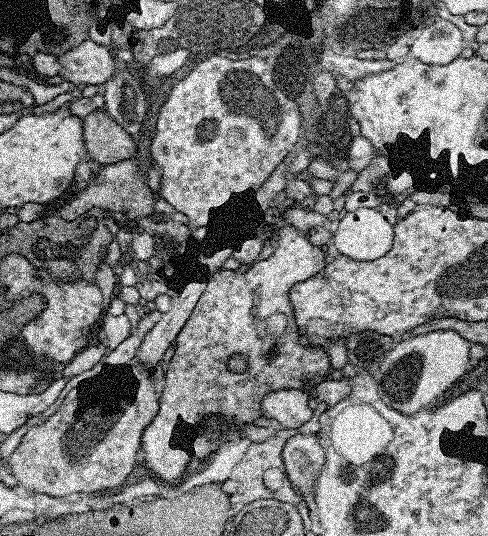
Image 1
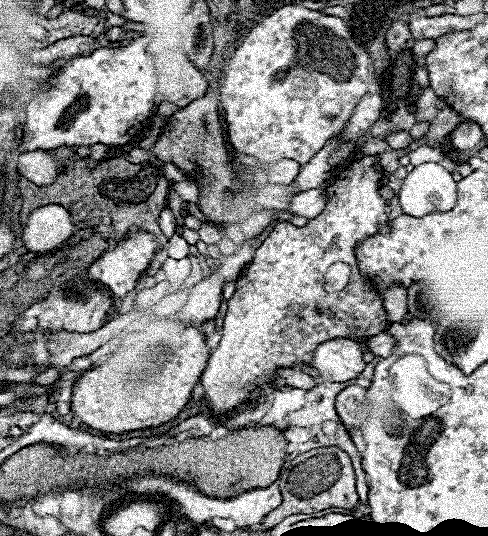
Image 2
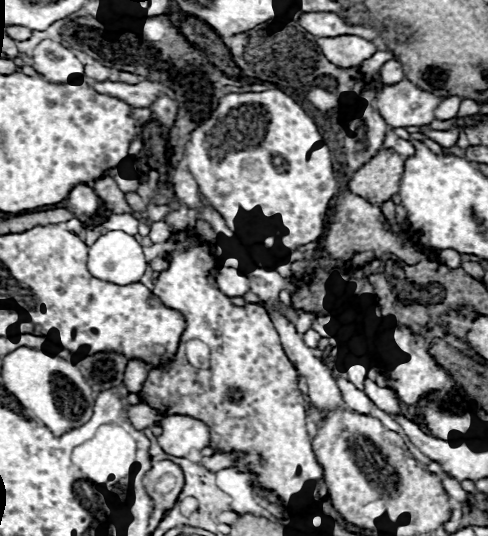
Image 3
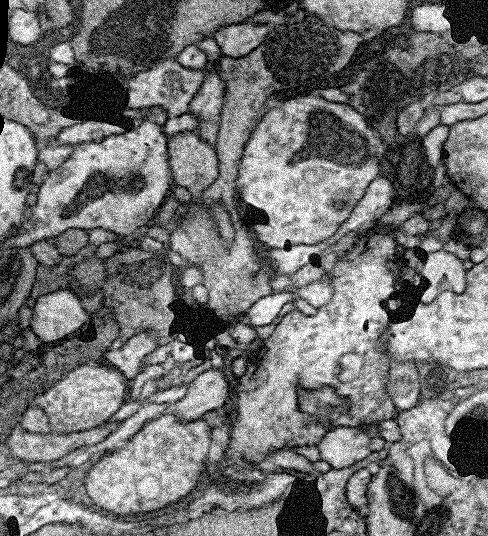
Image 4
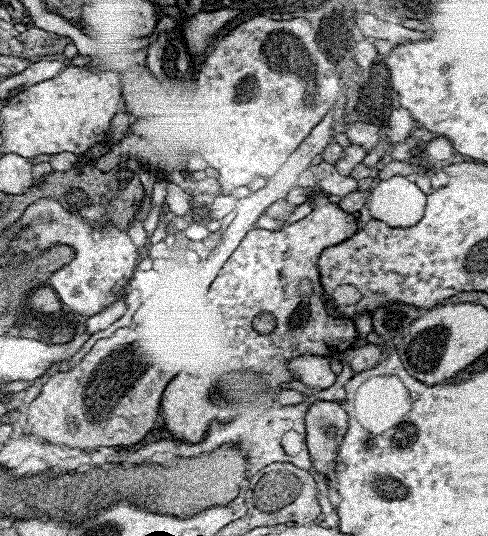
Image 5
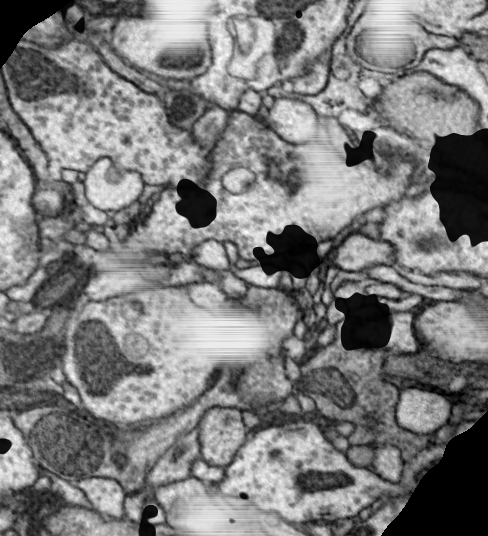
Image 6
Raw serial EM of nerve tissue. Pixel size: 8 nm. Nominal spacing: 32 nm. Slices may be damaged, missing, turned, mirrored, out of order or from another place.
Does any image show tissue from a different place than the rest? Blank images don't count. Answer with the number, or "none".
none

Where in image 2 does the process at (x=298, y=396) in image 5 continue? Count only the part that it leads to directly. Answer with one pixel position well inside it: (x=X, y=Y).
(x=292, y=378)

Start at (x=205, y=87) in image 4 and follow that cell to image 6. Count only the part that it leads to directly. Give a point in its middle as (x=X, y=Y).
(x=175, y=465)

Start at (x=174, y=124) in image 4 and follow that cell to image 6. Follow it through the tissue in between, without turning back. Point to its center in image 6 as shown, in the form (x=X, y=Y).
(x=200, y=469)

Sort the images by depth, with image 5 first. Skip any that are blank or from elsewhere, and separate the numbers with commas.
5, 1, 3, 2, 6, 4

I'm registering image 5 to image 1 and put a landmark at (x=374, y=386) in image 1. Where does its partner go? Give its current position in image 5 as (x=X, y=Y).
(x=399, y=355)

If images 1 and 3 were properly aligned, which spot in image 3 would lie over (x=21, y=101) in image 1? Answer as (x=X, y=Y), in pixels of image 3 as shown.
(x=467, y=147)

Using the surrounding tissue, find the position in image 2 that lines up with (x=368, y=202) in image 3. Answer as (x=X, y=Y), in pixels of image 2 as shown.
(x=184, y=106)

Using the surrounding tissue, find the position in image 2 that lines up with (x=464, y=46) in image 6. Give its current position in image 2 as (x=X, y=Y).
(x=257, y=529)

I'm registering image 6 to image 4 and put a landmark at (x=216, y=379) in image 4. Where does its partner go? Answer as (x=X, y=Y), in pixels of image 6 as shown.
(x=346, y=257)

